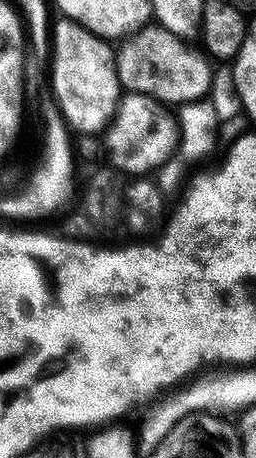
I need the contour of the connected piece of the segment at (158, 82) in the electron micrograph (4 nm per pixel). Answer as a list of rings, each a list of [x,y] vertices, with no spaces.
[[[144,26],[131,33],[119,46],[115,52],[115,69],[120,85],[128,93],[140,92],[143,96],[162,100],[168,106],[182,106],[208,95],[212,61],[202,51],[194,52],[190,43],[180,40],[169,30]]]

